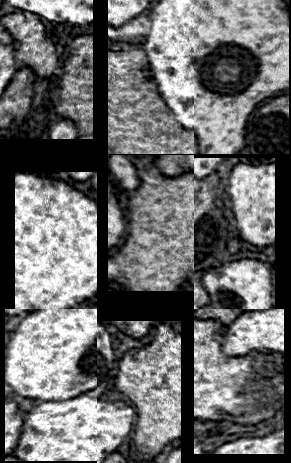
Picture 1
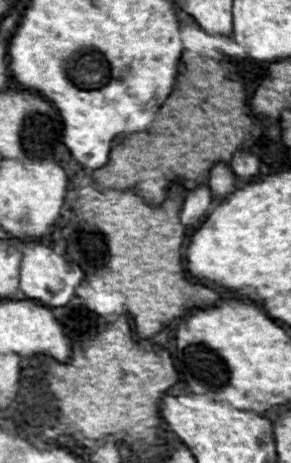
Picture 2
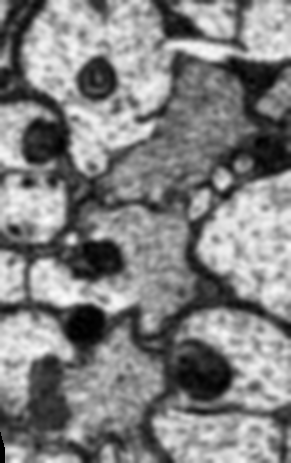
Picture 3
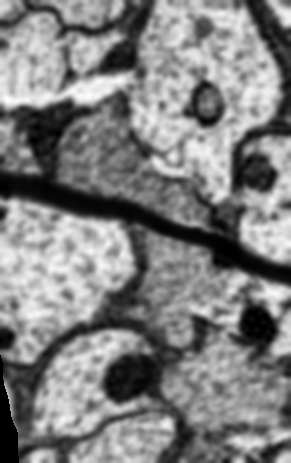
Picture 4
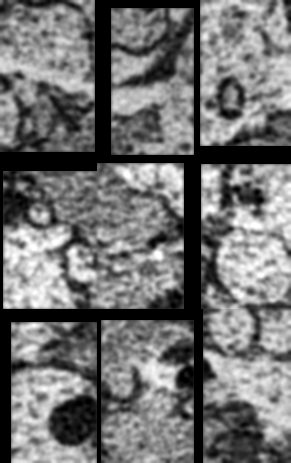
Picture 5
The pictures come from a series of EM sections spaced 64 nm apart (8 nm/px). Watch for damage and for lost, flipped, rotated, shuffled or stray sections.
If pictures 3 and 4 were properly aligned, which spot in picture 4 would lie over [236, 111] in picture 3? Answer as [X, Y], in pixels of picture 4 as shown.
[64, 170]

